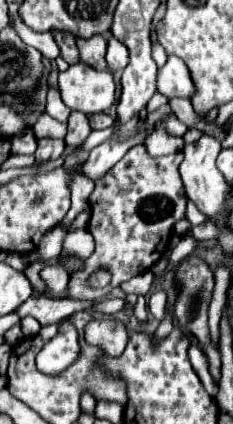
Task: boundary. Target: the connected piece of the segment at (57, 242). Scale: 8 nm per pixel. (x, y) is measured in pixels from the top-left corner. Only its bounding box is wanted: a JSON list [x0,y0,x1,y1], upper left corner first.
[39,222,65,262]

